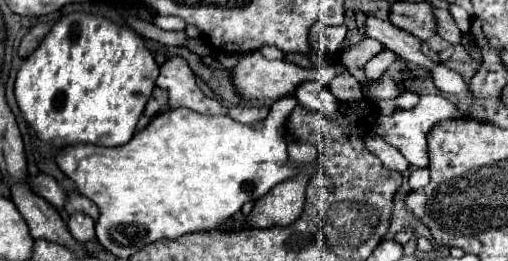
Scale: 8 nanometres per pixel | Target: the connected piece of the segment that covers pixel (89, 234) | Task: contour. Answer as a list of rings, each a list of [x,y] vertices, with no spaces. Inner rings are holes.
[[[83,212],[71,214],[71,218],[69,218],[69,232],[73,234],[73,238],[77,238],[81,242],[87,242],[87,240],[95,238],[95,222],[93,222],[93,218],[89,218]]]

